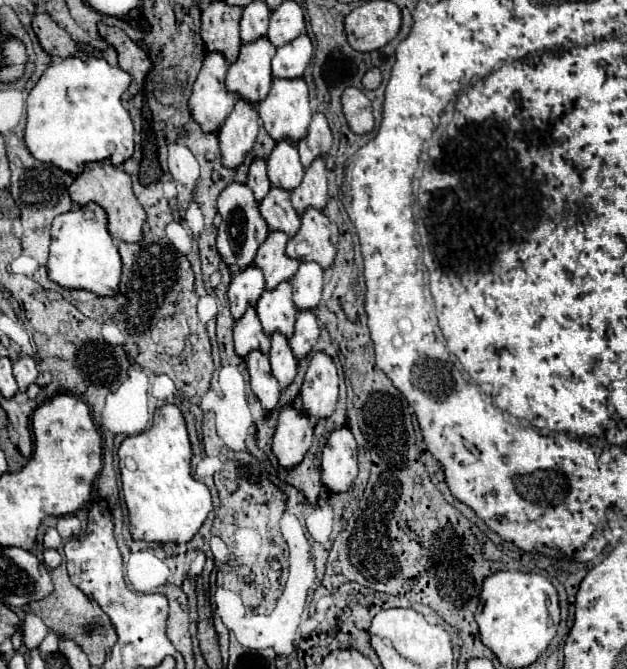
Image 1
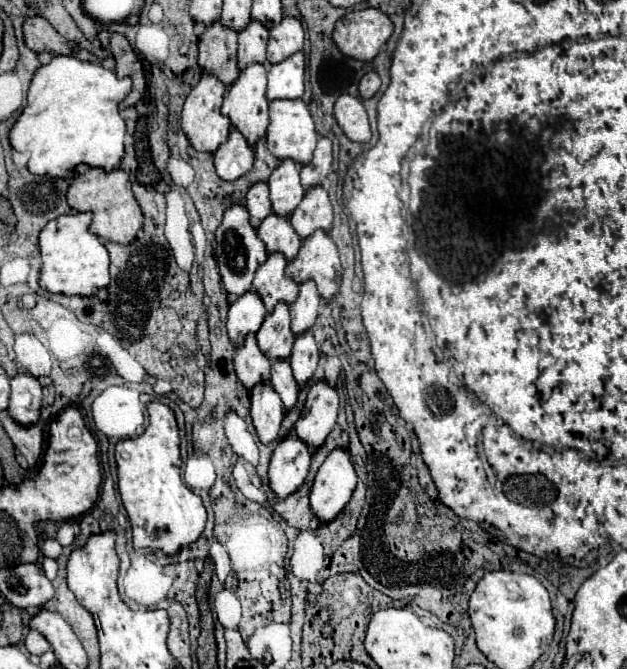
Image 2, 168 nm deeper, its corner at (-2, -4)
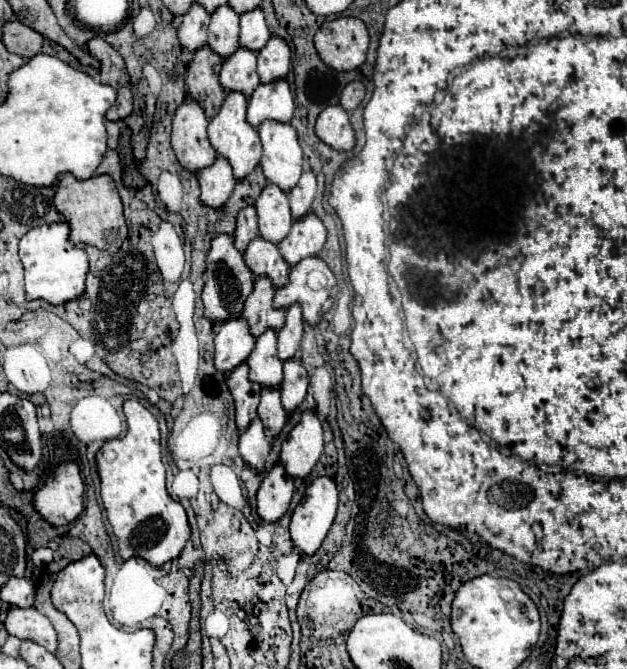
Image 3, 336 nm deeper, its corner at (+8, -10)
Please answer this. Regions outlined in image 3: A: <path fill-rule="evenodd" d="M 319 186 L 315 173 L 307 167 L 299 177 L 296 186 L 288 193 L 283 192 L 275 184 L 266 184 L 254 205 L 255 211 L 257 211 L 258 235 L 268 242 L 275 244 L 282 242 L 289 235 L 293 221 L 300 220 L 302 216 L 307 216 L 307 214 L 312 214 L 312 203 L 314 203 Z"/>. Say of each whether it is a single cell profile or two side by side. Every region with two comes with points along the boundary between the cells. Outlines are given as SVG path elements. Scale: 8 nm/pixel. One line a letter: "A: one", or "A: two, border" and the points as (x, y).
A: two, border (287, 193), (290, 216), (293, 220)

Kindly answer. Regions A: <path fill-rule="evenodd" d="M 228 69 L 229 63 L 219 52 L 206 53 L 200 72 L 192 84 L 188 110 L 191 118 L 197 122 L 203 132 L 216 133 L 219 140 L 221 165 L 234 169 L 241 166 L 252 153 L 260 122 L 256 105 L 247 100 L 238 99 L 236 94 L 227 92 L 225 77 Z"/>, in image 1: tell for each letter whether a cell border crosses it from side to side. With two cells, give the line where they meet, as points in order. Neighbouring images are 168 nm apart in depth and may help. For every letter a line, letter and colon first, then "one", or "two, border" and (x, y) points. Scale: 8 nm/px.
A: two, border (237, 98), (232, 110), (217, 132)

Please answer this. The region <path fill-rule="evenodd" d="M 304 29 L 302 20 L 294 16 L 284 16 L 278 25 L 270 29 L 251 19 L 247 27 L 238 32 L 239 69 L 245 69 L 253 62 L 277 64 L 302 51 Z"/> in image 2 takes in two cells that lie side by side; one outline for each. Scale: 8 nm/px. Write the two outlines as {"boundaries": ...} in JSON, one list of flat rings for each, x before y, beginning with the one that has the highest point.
{"boundaries":[[[284,16,278,25,270,28,266,58,269,64,277,64,303,50,305,26,294,16]],[[251,19,246,28,238,32,238,65,245,69,253,62,266,63,266,47,270,29,261,22]]]}

